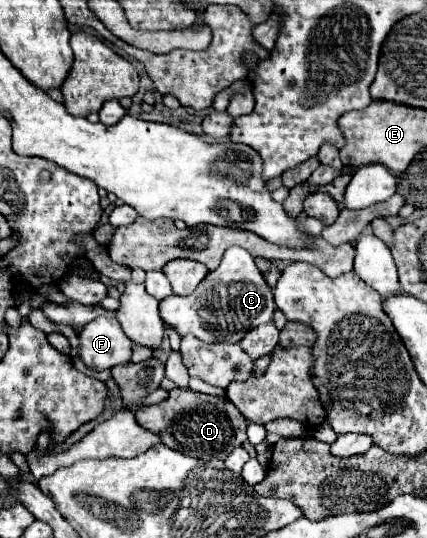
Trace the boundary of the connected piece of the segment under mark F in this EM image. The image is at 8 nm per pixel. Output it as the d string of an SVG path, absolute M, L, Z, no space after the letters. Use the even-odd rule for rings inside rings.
M97 317L79 335L81 359L89 369L103 371L131 361L133 343L125 337L117 319Z

